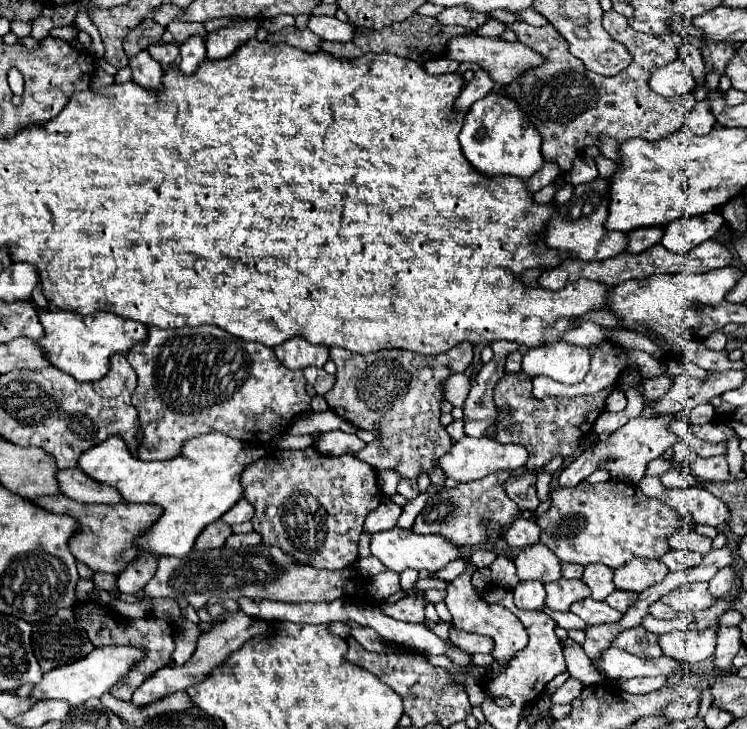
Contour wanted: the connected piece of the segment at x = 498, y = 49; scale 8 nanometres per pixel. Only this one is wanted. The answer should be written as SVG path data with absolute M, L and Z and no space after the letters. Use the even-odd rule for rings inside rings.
M463 35L463 37L455 37L451 39L451 45L447 45L447 57L449 59L457 59L457 61L475 61L479 63L483 69L487 69L491 73L491 79L497 81L499 85L511 85L513 81L521 79L525 75L525 71L531 71L539 65L545 63L543 55L533 51L531 47L515 41L503 41L503 39L489 39L489 37L481 37L481 35Z

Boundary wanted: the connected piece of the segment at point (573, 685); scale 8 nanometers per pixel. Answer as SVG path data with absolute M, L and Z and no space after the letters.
M569 679L563 687L559 687L553 695L551 695L551 701L553 703L571 703L583 689L583 683L579 679Z

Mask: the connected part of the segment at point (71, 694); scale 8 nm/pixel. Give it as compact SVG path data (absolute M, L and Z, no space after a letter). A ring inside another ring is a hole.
M107 645L107 647L97 647L93 649L87 657L81 661L75 661L71 665L63 665L59 669L53 669L49 673L43 673L43 681L35 685L31 691L31 697L39 699L63 699L69 701L73 707L85 703L91 697L101 697L103 693L109 693L113 685L125 679L125 675L147 657L145 649L131 647L131 645Z

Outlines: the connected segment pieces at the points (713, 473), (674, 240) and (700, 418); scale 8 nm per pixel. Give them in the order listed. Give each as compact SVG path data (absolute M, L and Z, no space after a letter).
M715 455L709 459L697 459L691 465L691 471L701 481L727 481L727 479L731 479L725 455Z
M707 213L703 217L683 217L665 227L661 245L665 249L671 249L673 253L689 253L701 241L711 239L723 223L725 219L721 217L721 213Z
M699 405L691 411L681 411L679 417L689 423L709 423L715 419L715 407L713 405Z

